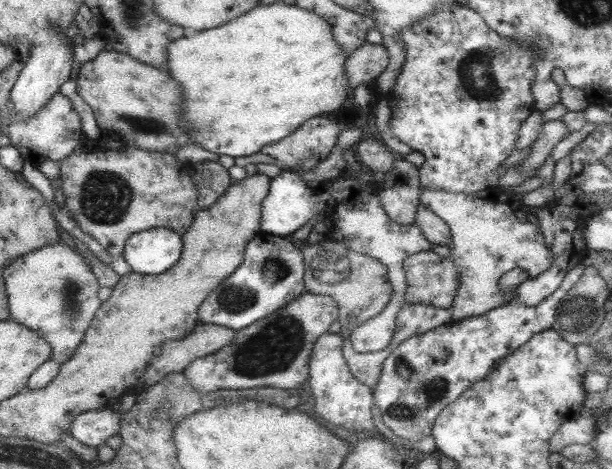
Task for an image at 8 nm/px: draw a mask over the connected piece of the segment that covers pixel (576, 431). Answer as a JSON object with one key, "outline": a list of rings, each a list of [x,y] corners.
{"outline":[[[593,415],[579,416],[561,426],[551,439],[553,452],[560,452],[562,447],[568,447],[572,443],[588,445],[596,437],[595,419]]]}

